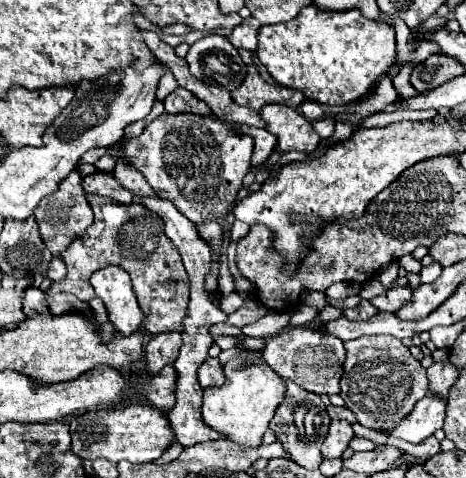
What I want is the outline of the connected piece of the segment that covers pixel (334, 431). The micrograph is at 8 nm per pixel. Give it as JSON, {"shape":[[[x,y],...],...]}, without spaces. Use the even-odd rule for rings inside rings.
{"shape":[[[333,418],[329,424],[329,434],[321,446],[323,458],[341,458],[353,436],[353,426],[347,420]]]}

